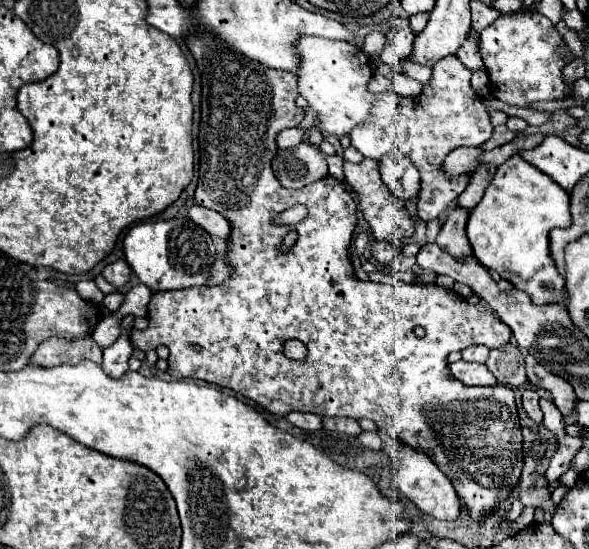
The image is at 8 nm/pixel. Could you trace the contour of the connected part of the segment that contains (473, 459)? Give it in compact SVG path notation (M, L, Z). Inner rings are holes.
M200 30L198 34L192 32L186 38L186 46L190 48L196 66L200 70L202 76L202 106L200 106L200 132L198 132L198 144L200 144L200 168L198 168L198 186L196 186L196 204L204 206L204 208L212 208L216 212L220 212L232 226L230 238L228 238L228 250L226 250L226 262L232 268L232 276L228 280L224 280L218 286L200 286L200 288L184 288L184 290L172 290L172 292L154 292L152 300L148 304L148 328L146 330L132 330L130 332L130 342L134 348L148 352L160 345L166 345L170 348L170 376L174 378L196 378L196 380L204 380L204 382L212 382L218 384L222 388L230 388L242 396L248 396L250 400L254 400L256 404L260 404L262 408L266 408L268 412L276 414L276 416L286 416L292 410L300 410L300 412L312 412L312 414L320 414L320 416L348 416L354 420L360 418L370 418L376 422L378 430L402 440L406 446L420 450L424 454L428 454L434 464L452 480L458 496L462 498L462 502L470 508L470 516L472 520L480 520L484 516L490 514L490 510L504 500L518 484L520 472L522 472L522 460L524 460L524 452L522 452L522 430L518 424L518 410L516 410L516 402L514 402L514 392L508 386L494 386L494 388L472 388L466 386L458 380L454 380L450 376L448 370L448 354L455 350L464 350L468 346L484 345L488 348L496 348L502 344L508 344L512 338L512 332L508 330L508 326L504 322L500 322L496 318L496 314L492 314L492 310L488 310L488 304L470 304L466 302L462 296L458 296L454 290L442 288L438 284L404 284L404 282L396 282L392 286L388 284L374 284L374 282L362 282L358 278L354 278L354 268L350 262L350 238L356 226L356 202L348 190L348 186L332 176L324 176L312 184L308 184L302 190L288 190L284 188L274 172L272 172L272 158L278 150L276 146L276 136L280 130L286 128L294 128L300 126L300 122L304 120L304 110L296 106L296 96L298 96L298 82L294 74L288 74L286 70L274 70L268 66L262 66L260 62L252 62L248 58L244 58L242 54L238 54L234 48L230 48L226 42L222 42L220 38L212 36L210 32ZM294 204L304 204L308 208L308 216L292 226L286 224L274 224L274 218L278 214L282 214L284 210L292 208ZM296 230L298 232L298 242L284 252L282 250L282 242L284 236L288 232ZM416 326L422 326L426 330L426 334L422 338L418 338L412 330ZM286 340L300 340L304 342L308 354L304 360L290 360L284 356L284 342Z

